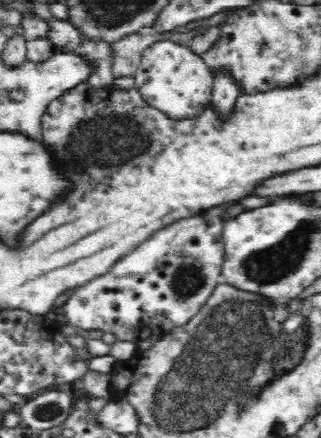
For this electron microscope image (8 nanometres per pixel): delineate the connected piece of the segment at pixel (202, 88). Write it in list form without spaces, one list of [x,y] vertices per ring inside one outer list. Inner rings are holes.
[[[172,40],[150,42],[142,50],[140,65],[134,73],[135,86],[149,104],[167,112],[174,118],[194,117],[211,100],[212,71],[205,58],[192,51],[189,44],[178,44]]]

